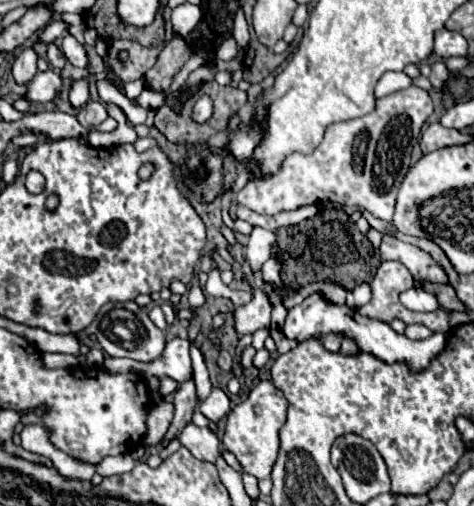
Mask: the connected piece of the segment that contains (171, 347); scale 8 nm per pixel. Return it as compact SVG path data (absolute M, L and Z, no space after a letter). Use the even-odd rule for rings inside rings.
M172 338L166 342L166 348L160 358L154 362L140 362L129 358L106 356L104 370L110 374L120 374L125 371L134 372L141 376L158 376L172 378L182 384L192 376L192 360L190 360L190 342L182 338Z

